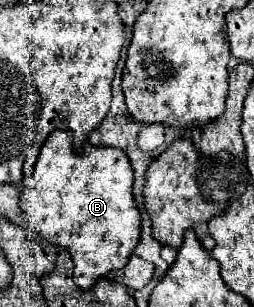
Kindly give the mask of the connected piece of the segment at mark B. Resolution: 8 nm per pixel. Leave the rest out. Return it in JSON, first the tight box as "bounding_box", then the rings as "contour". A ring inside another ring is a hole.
{"bounding_box":[19,130,139,290],"contour":[[[55,130],[41,148],[33,176],[25,178],[23,185],[23,194],[19,200],[21,214],[25,216],[33,232],[71,254],[75,262],[75,284],[81,286],[81,290],[89,290],[107,272],[119,270],[127,264],[139,242],[139,210],[131,194],[133,168],[129,164],[129,158],[119,148],[95,148],[87,142],[77,152],[73,148],[71,132]]]}

